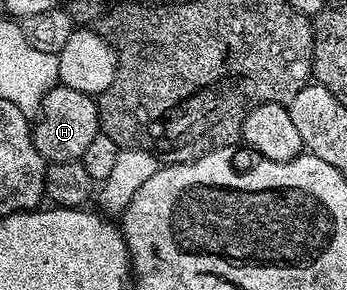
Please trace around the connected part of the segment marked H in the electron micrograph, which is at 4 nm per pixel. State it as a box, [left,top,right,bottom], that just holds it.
[31,84,101,163]

